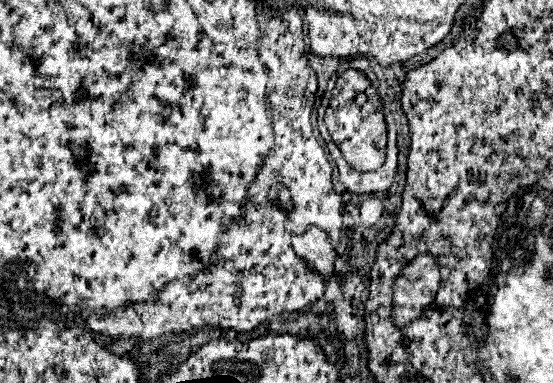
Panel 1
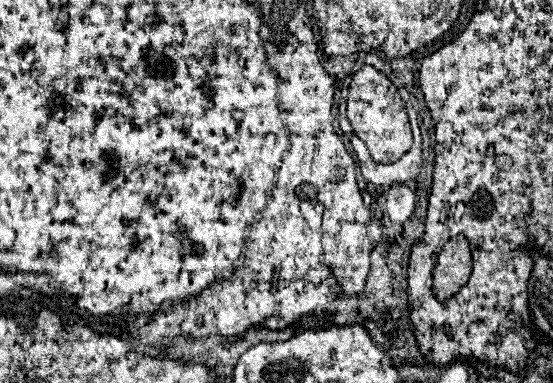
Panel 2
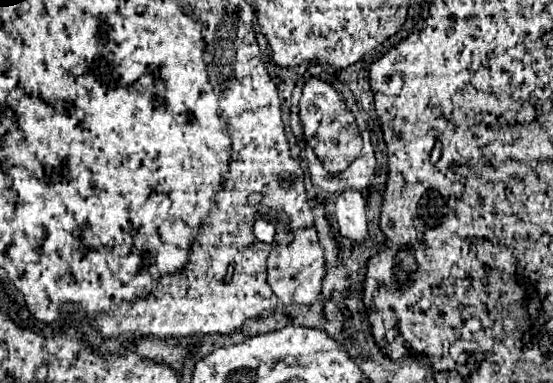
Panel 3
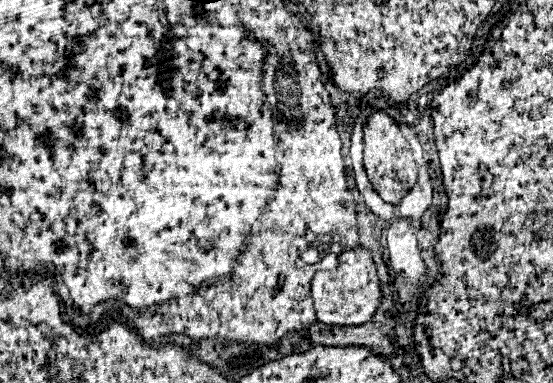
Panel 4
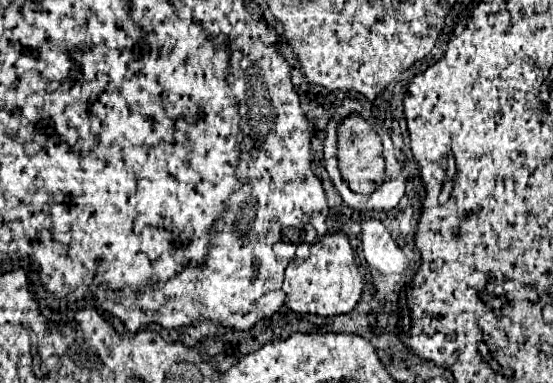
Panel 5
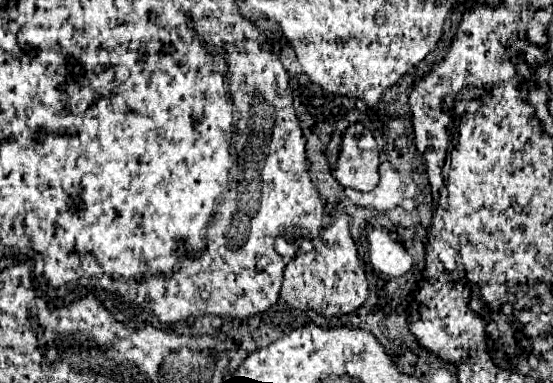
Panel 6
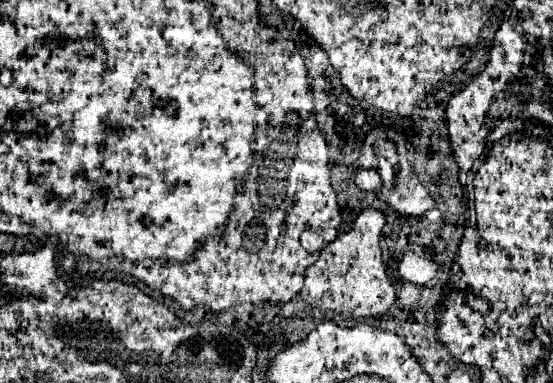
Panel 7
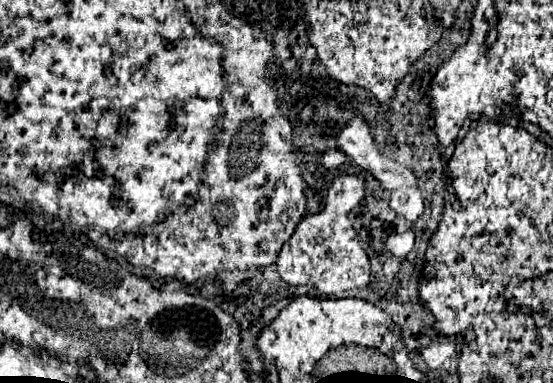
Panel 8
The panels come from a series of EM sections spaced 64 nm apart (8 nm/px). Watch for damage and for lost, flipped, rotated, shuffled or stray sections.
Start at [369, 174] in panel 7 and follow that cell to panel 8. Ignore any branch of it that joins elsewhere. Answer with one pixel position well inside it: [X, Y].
[332, 159]

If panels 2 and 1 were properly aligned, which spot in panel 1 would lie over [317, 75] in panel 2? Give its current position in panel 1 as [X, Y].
[302, 78]

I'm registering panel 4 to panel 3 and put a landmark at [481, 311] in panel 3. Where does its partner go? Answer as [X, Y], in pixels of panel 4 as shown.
[525, 347]

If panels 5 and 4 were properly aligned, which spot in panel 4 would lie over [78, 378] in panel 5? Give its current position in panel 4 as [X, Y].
[102, 381]

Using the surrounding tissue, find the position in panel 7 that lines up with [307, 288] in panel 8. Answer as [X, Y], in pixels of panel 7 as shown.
[334, 312]

